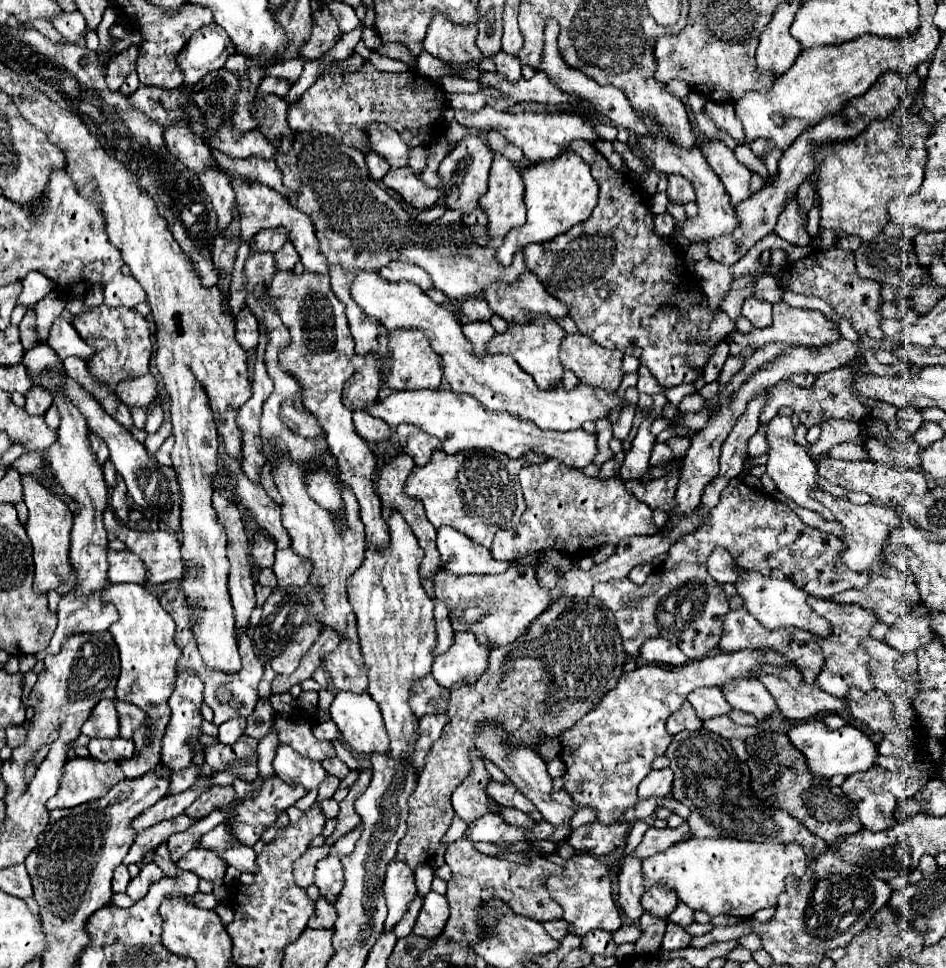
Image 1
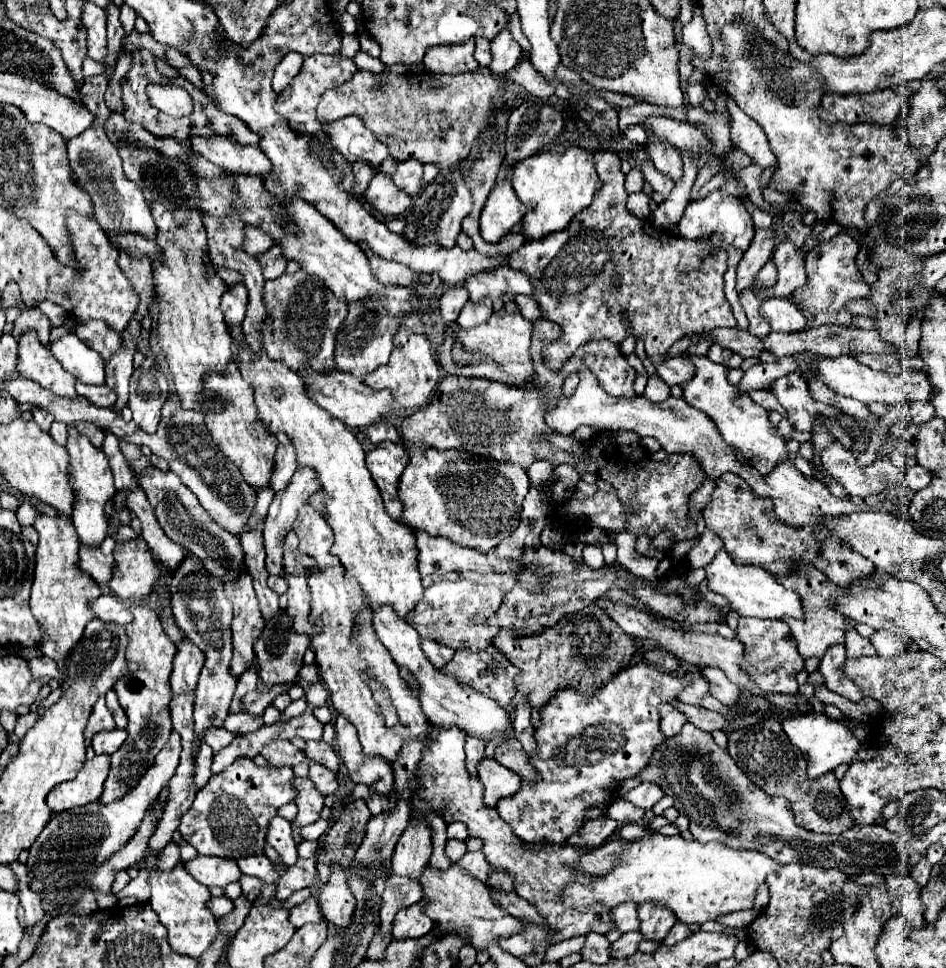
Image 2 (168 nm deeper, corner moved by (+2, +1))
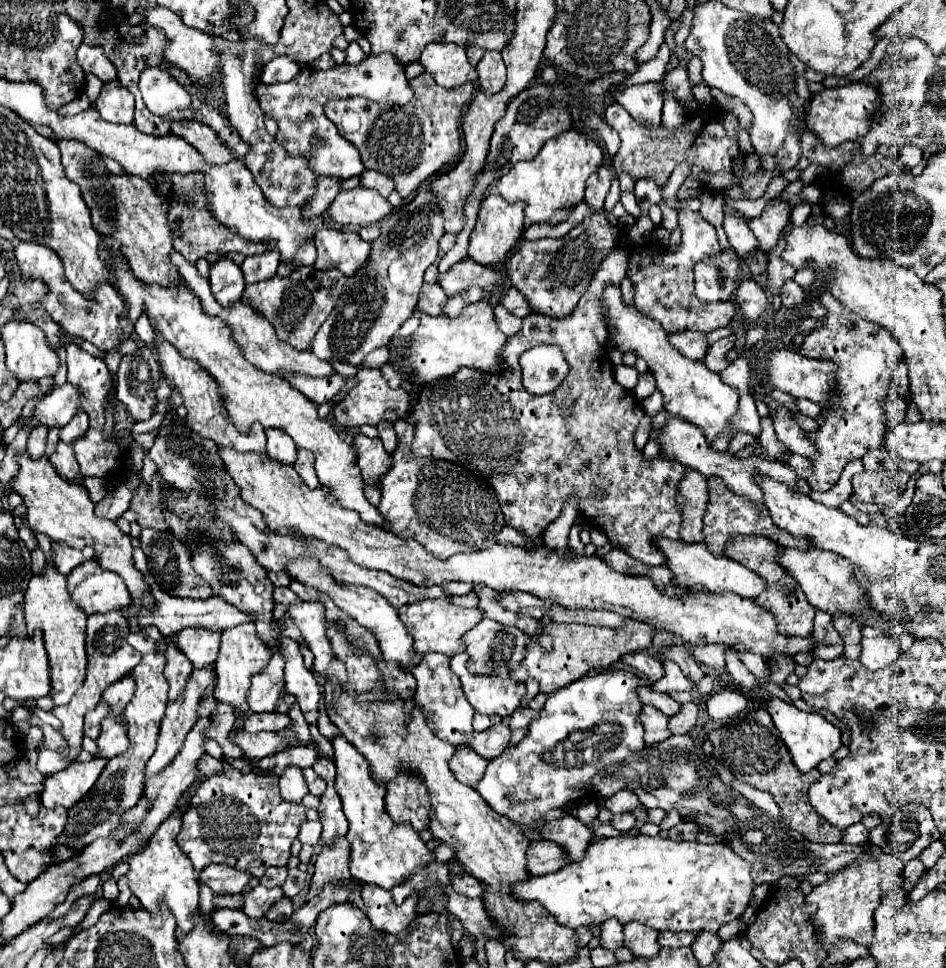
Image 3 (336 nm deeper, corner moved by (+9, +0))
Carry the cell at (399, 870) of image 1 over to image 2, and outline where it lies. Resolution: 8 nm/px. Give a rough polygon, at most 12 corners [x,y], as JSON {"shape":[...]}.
{"shape":[[410,823],[394,847],[392,875],[418,881],[432,855],[430,825]]}

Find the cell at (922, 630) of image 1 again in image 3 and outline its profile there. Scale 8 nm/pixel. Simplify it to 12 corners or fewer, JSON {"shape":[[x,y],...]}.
{"shape":[[891,636],[863,638],[859,662],[871,672],[901,652]]}

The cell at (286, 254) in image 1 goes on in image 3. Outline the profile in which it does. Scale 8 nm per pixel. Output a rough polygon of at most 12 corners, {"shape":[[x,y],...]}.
{"shape":[[277,252],[247,256],[241,264],[245,284],[275,276]]}

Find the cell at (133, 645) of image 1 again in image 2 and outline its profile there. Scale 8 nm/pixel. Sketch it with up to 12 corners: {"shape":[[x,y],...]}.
{"shape":[[158,613],[134,621],[114,685],[128,715],[100,803],[124,797],[170,737],[176,655]]}

